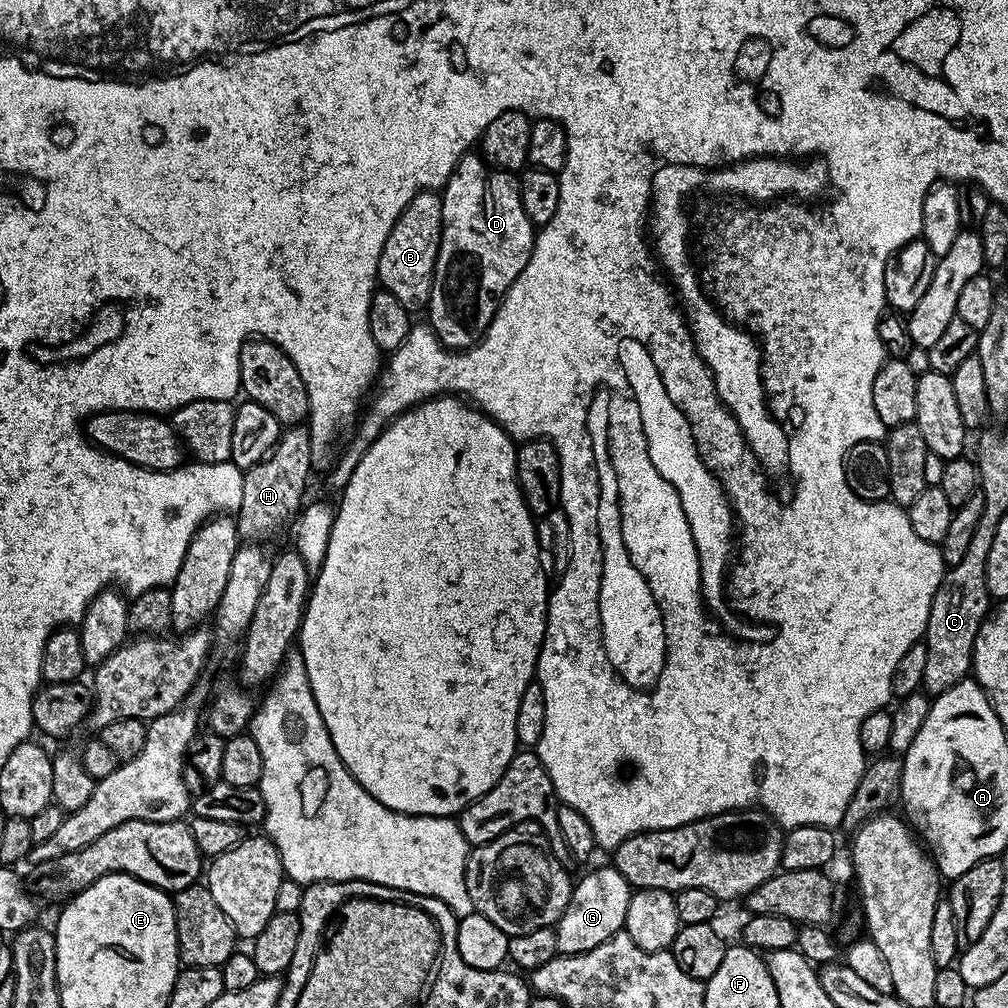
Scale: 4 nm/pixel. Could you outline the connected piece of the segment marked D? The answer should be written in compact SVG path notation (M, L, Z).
M479 154L460 157L440 201L442 234L426 320L448 349L467 350L480 343L508 288L522 274L532 253L534 226L522 210L517 177L493 168Z

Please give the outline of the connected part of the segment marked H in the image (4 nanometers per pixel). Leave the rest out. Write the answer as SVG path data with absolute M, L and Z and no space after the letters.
M304 426L283 429L272 452L262 462L244 472L242 502L235 513L236 533L244 542L268 542L272 535L302 508L300 499L308 488L308 475L312 472L313 433Z

